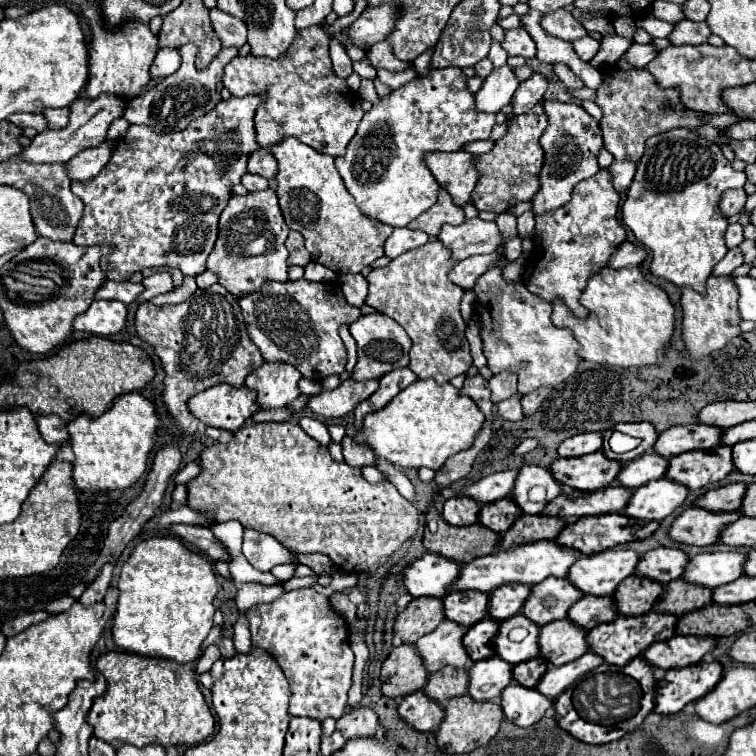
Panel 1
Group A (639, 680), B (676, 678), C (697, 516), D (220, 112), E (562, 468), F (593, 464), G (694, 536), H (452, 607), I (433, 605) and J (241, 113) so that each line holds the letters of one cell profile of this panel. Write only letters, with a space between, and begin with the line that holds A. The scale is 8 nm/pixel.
A
B
C G
D J
E F
H
I

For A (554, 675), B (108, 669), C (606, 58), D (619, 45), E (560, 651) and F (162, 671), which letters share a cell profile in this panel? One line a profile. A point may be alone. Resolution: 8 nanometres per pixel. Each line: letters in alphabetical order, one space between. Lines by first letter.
A
B F
C D
E

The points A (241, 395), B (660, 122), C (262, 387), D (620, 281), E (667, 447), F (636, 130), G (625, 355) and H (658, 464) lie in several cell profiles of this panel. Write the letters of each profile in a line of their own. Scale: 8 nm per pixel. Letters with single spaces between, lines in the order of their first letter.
A
B F
C
D G
E
H

